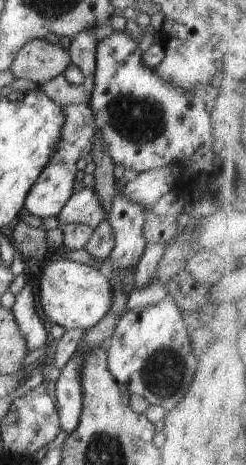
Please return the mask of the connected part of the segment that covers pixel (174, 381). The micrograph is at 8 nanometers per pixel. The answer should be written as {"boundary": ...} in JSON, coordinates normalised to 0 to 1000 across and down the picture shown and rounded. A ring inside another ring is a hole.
{"boundary":[[[679,632],[654,652],[630,658],[553,660],[500,671],[427,751],[439,796],[459,815],[504,828],[528,847],[557,845],[598,858],[614,873],[654,873],[675,886],[695,884],[764,843],[805,776],[805,768],[776,757],[764,720],[772,712],[744,697],[732,669],[703,639]]]}

